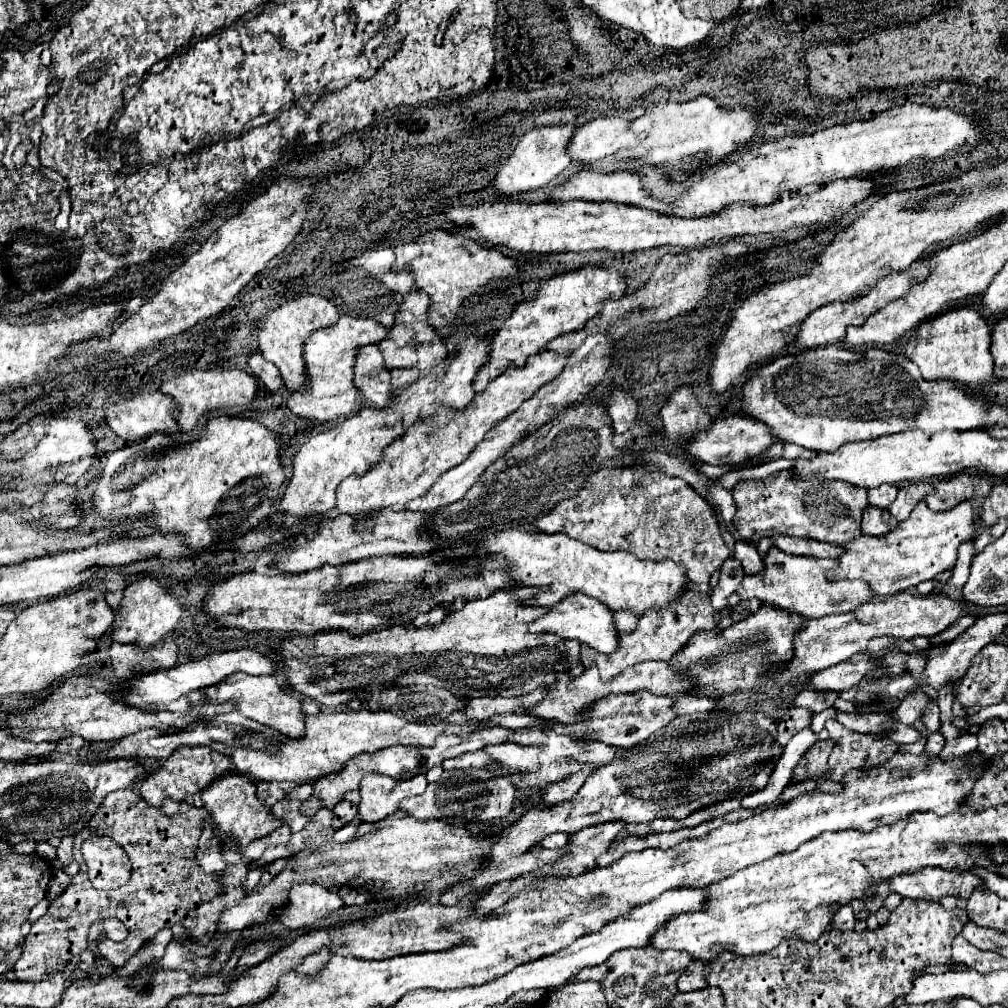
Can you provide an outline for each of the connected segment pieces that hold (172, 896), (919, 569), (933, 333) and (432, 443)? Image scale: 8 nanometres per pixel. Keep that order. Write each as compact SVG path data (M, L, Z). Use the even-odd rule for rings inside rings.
M131 789L109 793L97 809L97 815L93 815L85 829L74 836L73 859L81 869L71 879L69 887L51 901L47 913L31 925L23 953L15 963L15 977L27 982L50 979L51 969L67 965L71 957L87 949L90 927L103 917L117 917L129 929L125 941L99 941L95 947L95 957L105 959L111 967L127 965L127 961L167 925L179 923L191 933L191 937L199 937L199 941L207 943L209 937L217 933L221 913L247 895L243 883L253 865L251 859L235 849L237 841L227 837L223 841L223 859L227 861L227 867L217 873L201 871L195 853L207 815L207 809L197 809L185 801L165 799L161 807L151 807ZM87 835L107 835L127 851L133 875L125 887L99 891L89 883L81 854L81 845Z
M925 501L917 503L917 507L911 511L909 519L905 521L899 521L899 525L889 531L887 535L883 537L869 537L869 535L859 535L851 541L847 541L843 545L843 553L839 555L839 569L835 571L835 579L860 579L865 581L873 593L877 595L883 595L883 597L889 597L889 595L897 595L909 587L915 587L917 583L921 581L927 581L927 579L935 579L935 575L939 575L941 571L947 571L947 569L953 569L955 565L955 559L957 559L957 549L963 541L969 541L975 537L975 531L977 531L977 525L973 521L973 507L971 507L971 501L965 501L965 503L959 503L955 509L951 511L941 511L941 513L935 513L927 507Z
M959 307L949 309L921 323L917 331L911 335L905 353L919 367L923 379L929 381L951 379L967 387L979 387L993 379L993 357L989 353L989 345L991 345L991 331L983 321L983 317L975 309Z
M553 351L537 353L537 355L531 357L531 361L525 367L509 367L505 373L501 373L497 379L493 379L487 385L487 389L481 391L481 393L477 393L473 397L473 401L465 409L441 407L431 421L425 421L421 425L411 427L403 437L399 437L391 445L387 445L385 451L383 451L381 461L373 469L369 469L367 475L363 475L361 479L359 477L345 479L339 485L339 489L337 489L337 511L349 513L349 515L355 515L355 517L365 517L365 515L369 515L373 511L379 511L379 509L393 509L393 511L405 509L405 505L411 499L417 499L417 497L425 495L427 489L445 471L449 471L455 465L463 463L467 459L469 451L483 439L483 435L489 431L489 427L493 427L493 423L501 423L501 419L505 419L505 415L511 415L525 399L531 399L541 385L545 385L545 383L553 381L557 375L561 375L563 369L565 369L565 365L567 365L567 359L569 359L569 355L555 355Z

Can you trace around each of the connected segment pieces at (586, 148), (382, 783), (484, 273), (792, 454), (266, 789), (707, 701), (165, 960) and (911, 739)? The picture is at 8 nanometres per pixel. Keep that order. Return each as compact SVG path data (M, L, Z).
M599 117L577 129L567 147L567 155L577 157L581 163L595 165L621 149L635 147L637 143L639 137L629 129L629 119Z
M381 773L367 775L359 787L361 791L359 817L363 823L377 823L393 815L403 799L421 795L425 787L427 787L425 775L417 775L411 779L395 779Z
M433 229L425 235L395 247L395 263L391 265L393 271L407 269L417 283L417 289L425 291L431 297L433 313L427 315L427 321L433 329L447 327L459 313L465 297L475 293L475 289L487 285L489 281L503 277L519 275L519 269L513 259L501 255L497 249L487 249L477 245L475 241L465 239L461 233Z
M786 443L782 457L789 460L796 458L812 459L817 456L817 454L817 451L809 450L799 445Z
M261 781L257 783L257 797L267 805L273 807L277 801L281 801L283 797L287 797L295 785L301 785L303 781Z
M685 696L677 701L673 711L676 715L682 715L694 713L695 711L710 711L716 708L716 699L711 696Z
M171 941L165 949L165 955L161 959L153 959L149 967L165 969L165 971L189 971L189 975L197 973L197 965L191 959L193 955L185 951L185 947L179 941Z
M903 725L903 729L899 729L899 731L893 731L893 735L891 735L891 739L895 743L915 743L919 737L921 737L919 731L915 731L913 727L907 727L907 725Z

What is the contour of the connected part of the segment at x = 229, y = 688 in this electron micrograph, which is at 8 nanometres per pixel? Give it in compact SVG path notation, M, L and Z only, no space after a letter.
M245 673L229 675L229 679L225 679L223 683L217 685L217 695L213 697L213 701L217 701L217 703L231 701L235 705L235 711L239 711L241 715L245 715L253 721L259 721L263 725L269 725L293 739L297 739L297 735L305 733L305 723L303 723L305 715L301 711L301 701L297 697L285 693L273 675L259 675L259 677L245 675Z

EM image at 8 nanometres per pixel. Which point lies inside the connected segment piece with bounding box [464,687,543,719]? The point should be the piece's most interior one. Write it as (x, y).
(482, 708)

